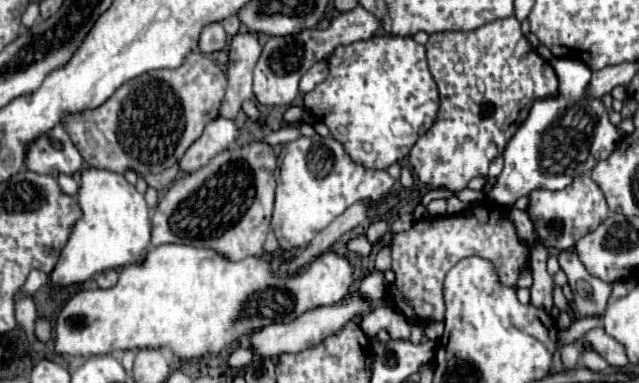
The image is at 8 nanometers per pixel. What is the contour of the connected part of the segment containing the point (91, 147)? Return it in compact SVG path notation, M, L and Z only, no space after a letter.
M191 51L181 67L143 73L123 83L101 107L65 113L61 125L89 167L115 173L125 173L127 169L139 175L161 173L183 157L209 121L219 117L225 87L227 77L211 61L211 55Z

